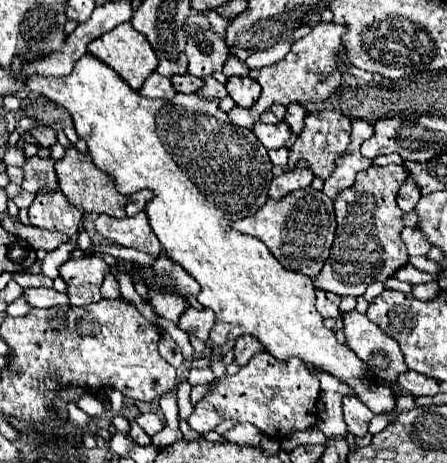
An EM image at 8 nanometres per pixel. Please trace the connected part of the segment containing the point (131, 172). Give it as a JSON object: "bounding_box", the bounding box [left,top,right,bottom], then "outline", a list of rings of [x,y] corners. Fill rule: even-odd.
{"bounding_box":[26,54,396,414],"outline":[[[84,54],[68,76],[32,74],[26,82],[28,90],[46,96],[70,112],[76,134],[86,140],[94,164],[114,178],[120,194],[130,196],[142,188],[154,192],[154,198],[146,206],[150,226],[166,254],[182,264],[202,286],[198,302],[216,314],[216,324],[210,330],[210,340],[216,346],[224,346],[238,336],[250,334],[276,360],[286,362],[290,358],[300,358],[308,370],[328,372],[348,384],[354,390],[354,396],[374,414],[390,414],[394,410],[396,396],[392,388],[378,382],[368,366],[348,346],[338,344],[334,332],[324,326],[324,318],[314,306],[314,280],[280,266],[258,238],[232,230],[230,224],[238,220],[232,212],[234,208],[260,208],[268,200],[272,162],[254,132],[232,124],[228,114],[220,110],[220,98],[202,98],[198,94],[176,94],[174,100],[144,98],[140,92],[124,84],[112,68],[100,62],[100,58],[90,54]]]}

